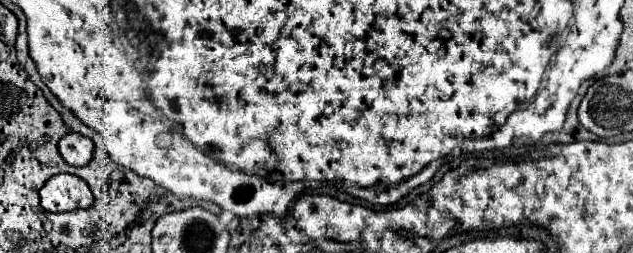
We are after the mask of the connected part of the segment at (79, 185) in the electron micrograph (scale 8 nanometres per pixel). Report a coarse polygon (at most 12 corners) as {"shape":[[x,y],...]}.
{"shape":[[54,175],[40,189],[50,213],[88,209],[94,193],[76,175]]}

